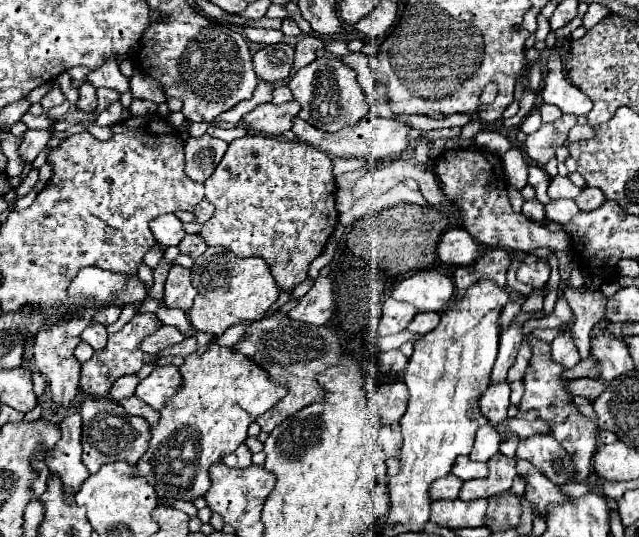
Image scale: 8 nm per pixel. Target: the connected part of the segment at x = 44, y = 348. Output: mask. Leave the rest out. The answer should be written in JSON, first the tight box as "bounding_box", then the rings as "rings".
{"bounding_box":[34,308,98,406],"rings":[[[94,308],[92,310],[82,310],[82,316],[72,316],[70,320],[64,320],[58,326],[52,326],[48,330],[40,330],[40,334],[34,340],[34,362],[40,370],[40,374],[48,378],[54,402],[58,402],[62,406],[68,406],[76,398],[78,380],[80,380],[80,362],[74,358],[72,352],[80,342],[82,330],[88,326],[90,318],[96,312],[98,310],[94,310]]]}

